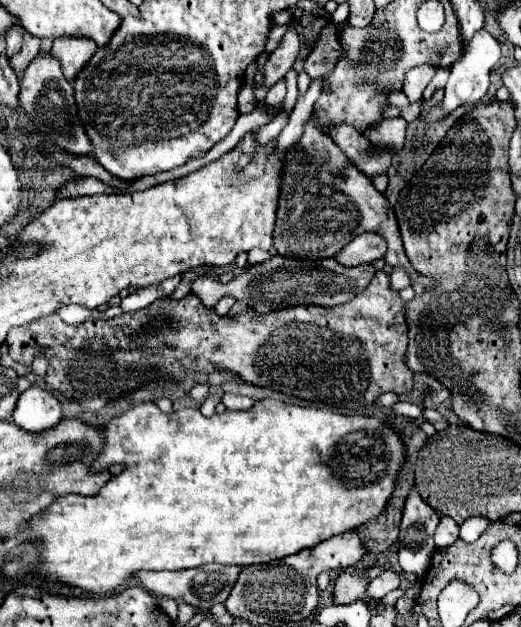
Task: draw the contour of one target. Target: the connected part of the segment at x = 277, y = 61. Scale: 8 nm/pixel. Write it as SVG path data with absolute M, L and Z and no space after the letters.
M288 31L280 45L272 51L266 67L264 67L264 85L266 87L272 87L276 81L280 81L286 71L292 69L296 57L298 57L298 51L300 51L300 39L298 39L298 33L296 31Z

